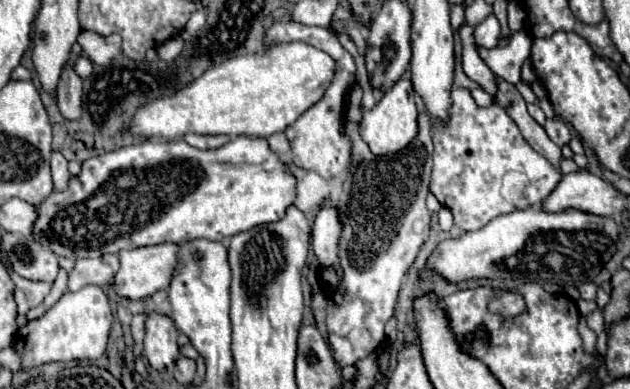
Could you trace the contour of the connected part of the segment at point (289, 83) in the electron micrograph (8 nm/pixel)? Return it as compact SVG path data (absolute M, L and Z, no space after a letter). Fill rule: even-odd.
M299 41L273 45L261 55L239 55L213 65L177 93L141 105L127 131L163 141L175 141L187 133L269 137L285 131L303 111L317 103L329 87L333 73L335 63L321 49Z

